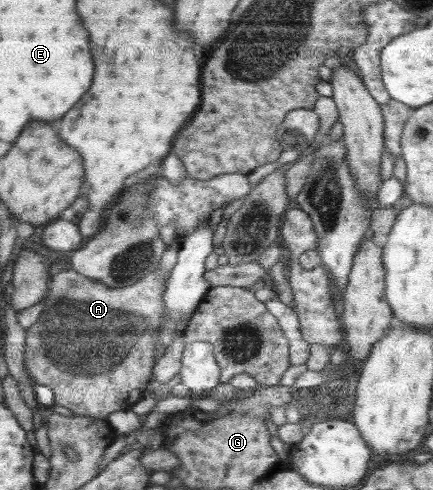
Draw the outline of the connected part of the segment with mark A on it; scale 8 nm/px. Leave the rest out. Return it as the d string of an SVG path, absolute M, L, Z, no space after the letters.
M64 270L58 274L53 275L49 280L49 288L47 296L45 298L45 309L41 312L38 320L28 329L25 334L26 349L24 352L24 368L30 375L30 378L36 384L43 384L51 388L54 394L54 404L59 406L65 406L77 416L89 416L98 419L106 419L111 413L131 408L137 401L143 398L143 394L147 390L149 382L152 381L152 369L158 360L160 350L154 346L154 340L156 340L156 330L158 325L162 322L162 318L166 318L162 306L162 292L165 291L165 283L167 283L167 277L171 275L171 272L163 274L163 276L157 276L152 273L147 274L129 286L123 286L123 288L107 288L105 284L97 282L91 278L75 272L75 270Z

